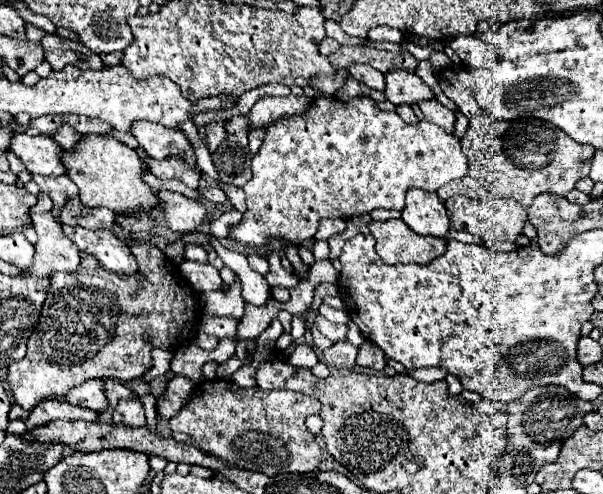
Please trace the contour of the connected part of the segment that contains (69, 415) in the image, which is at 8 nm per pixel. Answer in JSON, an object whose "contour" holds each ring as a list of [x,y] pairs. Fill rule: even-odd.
{"contour":[[[42,400],[30,412],[30,416],[26,420],[26,428],[44,426],[44,424],[54,422],[54,420],[86,420],[86,422],[96,422],[98,420],[98,412],[82,408],[82,406],[72,406],[72,404],[66,404],[66,402],[58,402],[58,400]]]}

